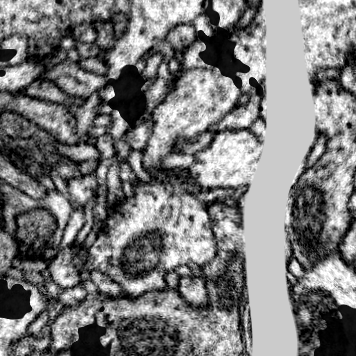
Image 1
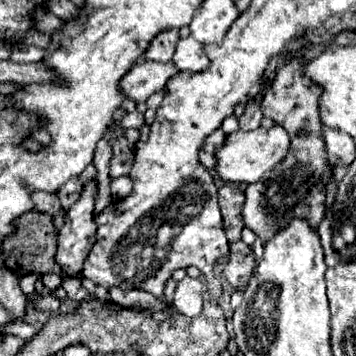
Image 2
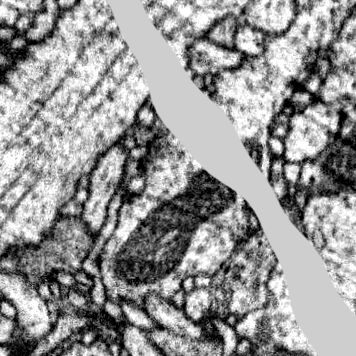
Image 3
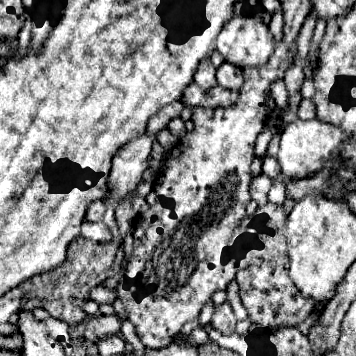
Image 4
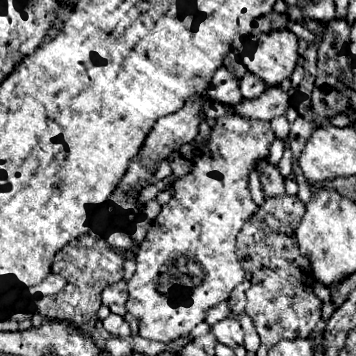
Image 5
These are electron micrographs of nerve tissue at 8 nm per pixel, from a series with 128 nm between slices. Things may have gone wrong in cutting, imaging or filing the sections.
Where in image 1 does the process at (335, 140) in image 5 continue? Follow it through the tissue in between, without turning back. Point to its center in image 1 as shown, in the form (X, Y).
(233, 159)

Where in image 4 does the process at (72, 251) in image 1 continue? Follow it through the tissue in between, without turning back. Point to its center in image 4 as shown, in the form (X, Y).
(132, 161)

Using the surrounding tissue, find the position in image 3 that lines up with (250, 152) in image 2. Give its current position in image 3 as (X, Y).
(299, 134)

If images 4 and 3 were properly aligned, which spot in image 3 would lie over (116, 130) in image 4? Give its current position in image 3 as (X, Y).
(110, 112)

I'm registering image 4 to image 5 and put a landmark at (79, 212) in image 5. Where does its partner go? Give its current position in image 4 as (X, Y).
(67, 214)

